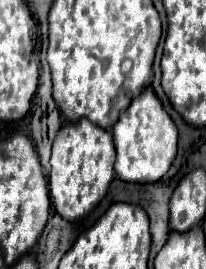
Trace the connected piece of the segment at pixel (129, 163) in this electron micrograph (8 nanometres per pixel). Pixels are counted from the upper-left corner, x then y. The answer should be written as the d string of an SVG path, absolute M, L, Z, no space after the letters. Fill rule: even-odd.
M144 88L142 94L122 110L118 122L112 126L112 134L116 146L114 172L118 178L126 182L156 182L168 172L176 156L178 130L152 88Z

